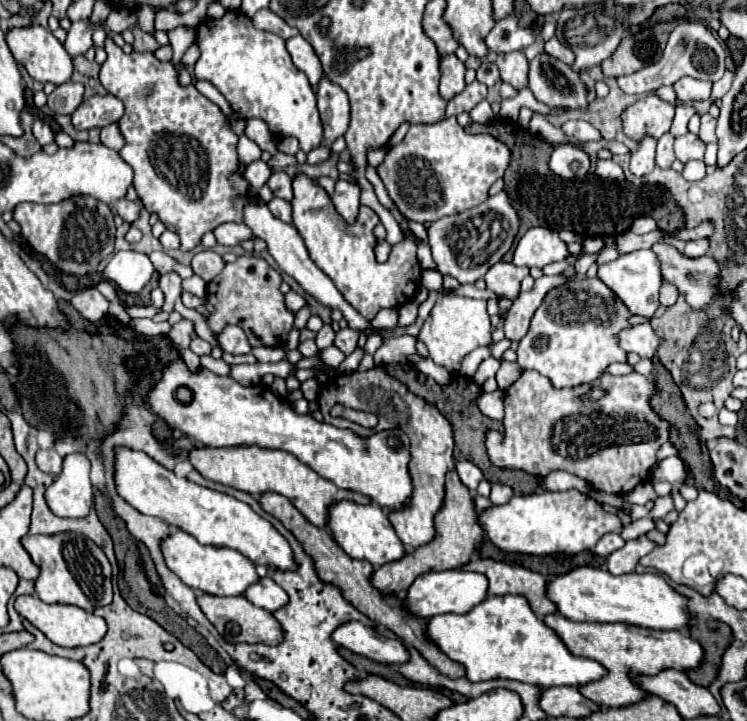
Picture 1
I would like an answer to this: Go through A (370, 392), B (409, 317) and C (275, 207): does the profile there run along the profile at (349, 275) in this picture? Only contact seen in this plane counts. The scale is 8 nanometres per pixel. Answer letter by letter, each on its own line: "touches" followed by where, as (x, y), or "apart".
A: apart
B: touches (403, 304)
C: touches (291, 211)

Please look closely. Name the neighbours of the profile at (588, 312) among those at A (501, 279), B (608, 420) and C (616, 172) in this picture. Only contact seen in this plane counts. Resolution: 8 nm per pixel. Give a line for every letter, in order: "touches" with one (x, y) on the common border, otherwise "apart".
A: apart
B: touches (565, 386)
C: apart

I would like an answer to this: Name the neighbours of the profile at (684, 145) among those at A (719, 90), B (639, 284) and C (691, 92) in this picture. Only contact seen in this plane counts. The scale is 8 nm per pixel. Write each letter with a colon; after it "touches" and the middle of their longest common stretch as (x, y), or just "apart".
A: apart
B: apart
C: apart

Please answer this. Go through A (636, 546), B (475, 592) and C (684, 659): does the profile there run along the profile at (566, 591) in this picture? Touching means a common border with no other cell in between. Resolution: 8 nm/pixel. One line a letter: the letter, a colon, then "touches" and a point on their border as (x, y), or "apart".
A: touches (614, 573)
B: apart
C: touches (619, 621)

